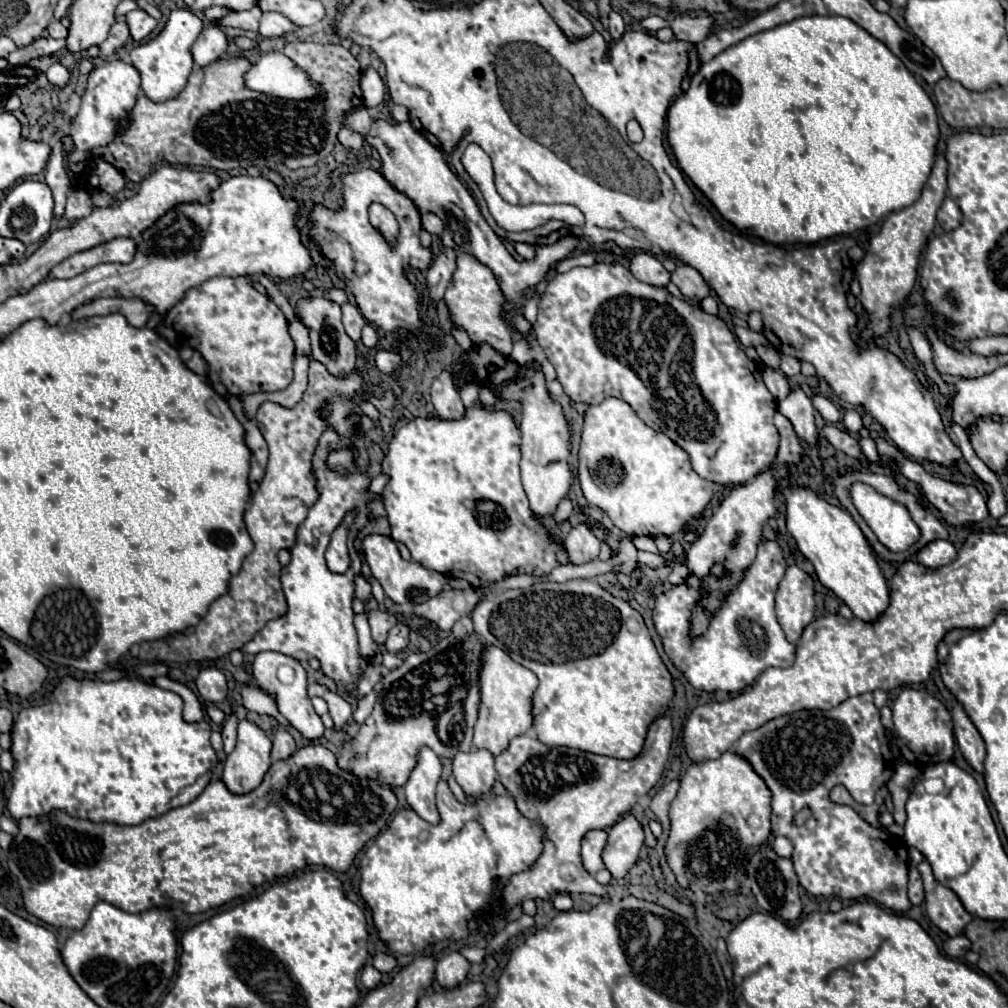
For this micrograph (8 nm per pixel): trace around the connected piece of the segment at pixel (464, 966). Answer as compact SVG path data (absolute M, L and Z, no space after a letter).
M452 952L438 962L436 980L442 988L450 990L450 988L456 988L458 984L462 984L466 980L468 970L470 970L470 962L460 952Z

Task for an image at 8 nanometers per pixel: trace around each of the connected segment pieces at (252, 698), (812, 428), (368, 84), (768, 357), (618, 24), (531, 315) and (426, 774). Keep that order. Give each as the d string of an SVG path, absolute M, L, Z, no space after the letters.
M244 685L241 691L242 704L249 711L259 715L267 714L276 718L279 724L289 725L289 722L278 712L276 698L272 694L265 694L258 687Z
M794 388L788 398L778 402L778 412L792 422L800 440L804 440L808 446L818 444L820 434L814 422L814 406L800 388Z
M370 66L362 72L360 76L360 88L362 88L362 98L364 98L364 104L368 108L374 108L374 106L380 106L384 102L384 92L386 92L386 86L380 78L380 74Z
M758 346L756 350L758 350L758 356L762 358L762 362L764 362L768 368L774 368L774 370L780 368L780 354L778 354L774 348Z
M616 12L610 14L610 26L608 26L608 32L610 32L610 36L612 36L614 40L620 40L620 36L624 34L624 20L622 20L620 14L616 14Z
M532 294L526 298L524 306L522 306L524 318L530 322L530 326L536 322L536 312L538 312L538 294Z
M422 748L418 764L404 786L410 808L430 824L440 822L440 814L436 808L436 784L440 780L440 774L442 774L440 758L430 748Z

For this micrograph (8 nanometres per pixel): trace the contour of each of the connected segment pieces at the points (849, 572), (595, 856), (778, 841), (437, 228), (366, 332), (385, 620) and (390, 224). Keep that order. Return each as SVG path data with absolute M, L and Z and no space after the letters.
M786 486L782 494L786 500L786 528L800 552L814 564L818 580L844 600L856 618L876 620L888 606L888 584L854 518L840 506L822 500L808 486Z
M590 830L582 840L582 864L590 874L596 874L604 868L602 862L602 848L606 844L606 832L604 830Z
M784 836L774 838L774 840L772 840L772 848L774 848L774 852L776 852L778 856L782 856L782 858L790 858L790 854L792 854L792 844L790 844L790 840L784 838Z
M424 214L424 216L422 216L422 228L428 230L430 234L436 234L436 236L440 236L442 230L444 230L442 220L440 220L436 214Z
M364 324L364 328L362 328L362 342L368 348L374 348L378 344L378 334L376 334L372 324Z
M372 610L372 612L368 612L368 620L372 624L372 638L374 638L376 644L384 644L388 630L398 622L392 614L388 614L384 610Z
M372 204L370 206L370 224L382 234L382 238L388 242L388 246L396 246L398 240L398 222L394 214L384 208L382 204Z

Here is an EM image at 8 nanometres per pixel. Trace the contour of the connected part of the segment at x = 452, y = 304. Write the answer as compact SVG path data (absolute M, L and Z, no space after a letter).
M458 254L458 268L446 288L444 300L450 310L450 322L464 328L472 342L488 342L500 354L510 356L512 352L512 326L504 312L504 294L498 286L492 270L468 254Z

